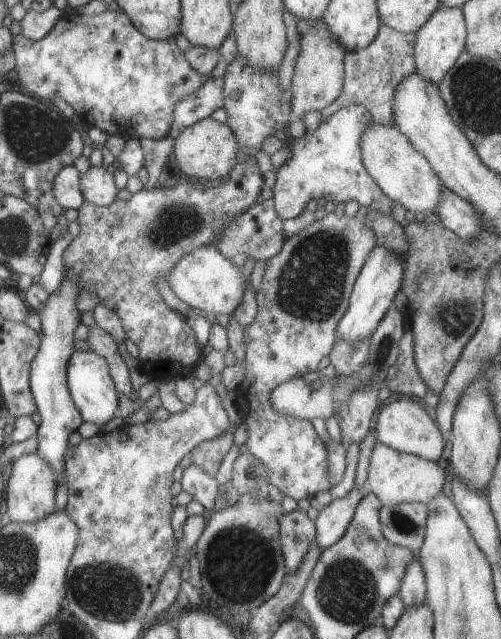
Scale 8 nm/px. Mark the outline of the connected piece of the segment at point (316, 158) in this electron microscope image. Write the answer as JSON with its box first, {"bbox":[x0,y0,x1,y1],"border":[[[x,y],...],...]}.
{"bbox":[272,105,394,221],"border":[[[352,105],[323,118],[316,130],[306,130],[302,138],[290,139],[287,146],[292,156],[276,170],[278,178],[272,186],[272,200],[282,221],[301,215],[311,200],[318,201],[322,196],[333,196],[339,208],[348,201],[356,200],[368,212],[393,214],[394,202],[372,180],[362,160],[361,136],[366,134],[366,128],[372,122],[371,113],[365,107]]]}

